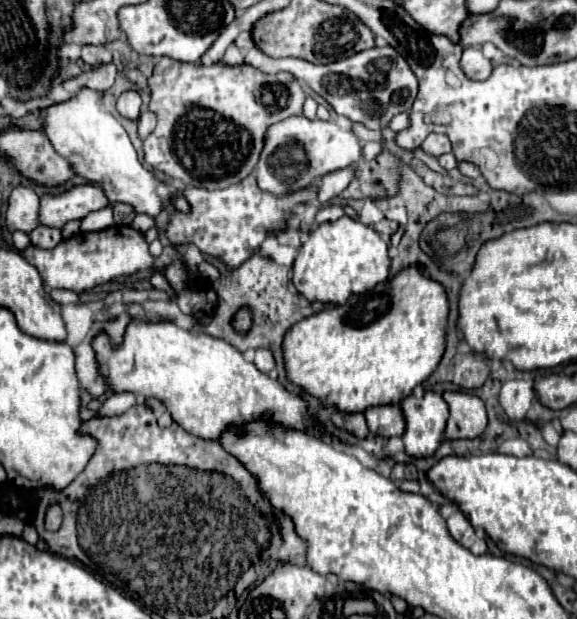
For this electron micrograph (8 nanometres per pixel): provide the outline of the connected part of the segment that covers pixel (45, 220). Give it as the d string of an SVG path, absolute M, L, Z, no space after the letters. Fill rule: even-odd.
M76 185L58 195L42 195L38 221L46 227L62 229L72 219L84 219L88 213L104 209L108 199L100 185Z

